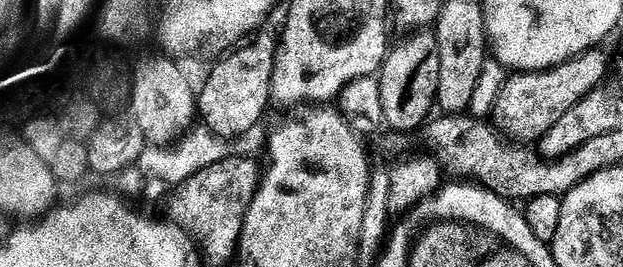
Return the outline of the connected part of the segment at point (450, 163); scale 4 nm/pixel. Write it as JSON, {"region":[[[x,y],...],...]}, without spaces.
{"region":[[[460,115],[451,120],[432,120],[429,125],[431,149],[436,157],[434,160],[441,166],[442,172],[446,175],[448,173],[451,179],[470,179],[475,183],[512,181],[513,192],[520,193],[524,199],[532,199],[540,194],[562,194],[568,187],[591,176],[591,165],[595,165],[595,149],[588,153],[580,147],[565,155],[569,157],[563,157],[560,161],[538,161],[535,157],[526,157],[519,150],[522,148],[508,144],[488,122],[487,126],[483,121],[470,121],[469,117]]]}

